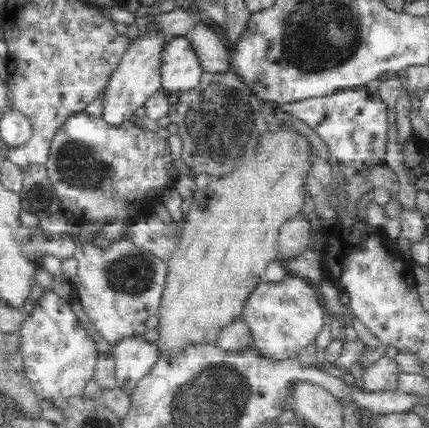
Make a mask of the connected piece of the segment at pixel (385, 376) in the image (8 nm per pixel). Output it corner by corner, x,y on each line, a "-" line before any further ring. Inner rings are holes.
384,355
372,364
372,368
365,370
360,378
360,384
357,383
356,386
366,391
392,390
398,374
395,360

